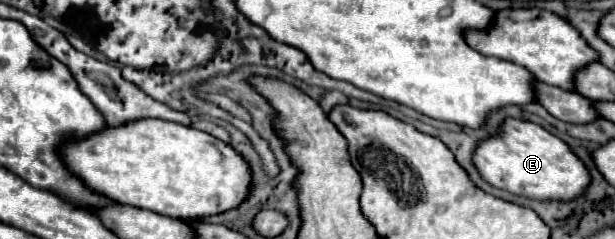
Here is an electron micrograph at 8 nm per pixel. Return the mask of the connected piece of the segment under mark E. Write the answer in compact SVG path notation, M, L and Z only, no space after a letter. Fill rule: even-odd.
M507 119L499 137L491 137L477 147L475 165L481 177L493 187L535 201L569 203L579 199L591 183L587 167L571 147L531 121Z

